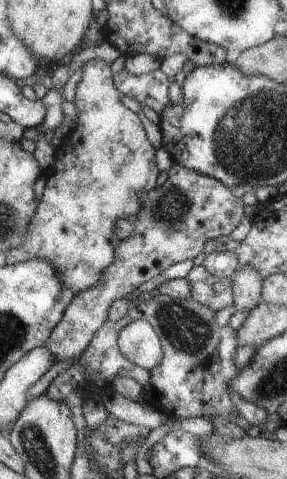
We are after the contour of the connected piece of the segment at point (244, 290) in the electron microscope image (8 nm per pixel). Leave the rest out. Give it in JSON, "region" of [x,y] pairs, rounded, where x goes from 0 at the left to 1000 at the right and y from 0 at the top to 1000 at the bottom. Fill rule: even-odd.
{"region":[[[871,549],[836,551],[808,582],[812,639],[829,649],[882,649],[909,630],[916,585],[906,570]]]}

